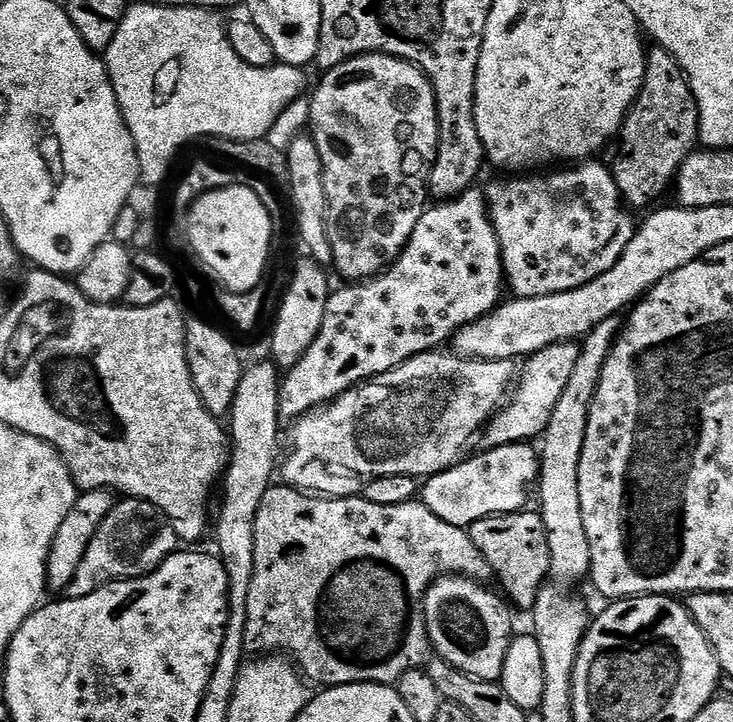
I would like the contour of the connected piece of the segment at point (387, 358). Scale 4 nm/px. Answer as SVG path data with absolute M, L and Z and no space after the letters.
M473 186L460 196L454 196L450 200L436 202L431 206L425 207L422 218L418 218L418 226L414 226L414 234L410 234L408 245L404 248L403 254L391 266L384 269L379 276L372 277L371 280L349 283L344 286L348 288L340 288L337 292L335 289L329 295L326 302L326 314L322 318L322 330L318 330L318 336L314 338L310 350L306 350L306 354L302 354L302 358L296 365L287 369L286 375L280 381L280 415L285 421L295 422L300 417L305 416L306 413L315 412L317 408L323 408L325 404L337 400L341 394L350 391L356 385L370 381L376 376L386 374L400 364L405 364L407 360L414 358L418 354L430 352L447 345L444 343L447 340L449 343L460 329L476 320L481 320L482 317L488 315L489 312L493 312L498 307L502 300L500 291L503 293L506 288L502 250L498 246L498 234L494 230L491 218L488 216L488 202L485 193L481 189L479 192L478 189L479 187Z

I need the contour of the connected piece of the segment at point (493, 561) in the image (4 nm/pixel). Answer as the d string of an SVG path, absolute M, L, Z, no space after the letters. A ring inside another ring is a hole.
M528 511L487 516L469 524L466 529L474 546L478 546L482 558L488 563L489 573L500 579L499 591L517 609L520 607L524 610L531 610L538 602L538 594L546 586L546 581L552 571L550 542L546 538L546 526L542 522L539 511Z

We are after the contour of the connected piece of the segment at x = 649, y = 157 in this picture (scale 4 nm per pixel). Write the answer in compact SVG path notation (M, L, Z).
M652 46L647 49L647 53L646 74L642 82L642 90L635 104L632 105L632 109L628 111L628 117L624 119L624 126L618 137L620 149L616 152L616 161L611 161L610 164L612 177L618 186L620 196L625 205L632 210L651 209L657 203L655 200L667 188L669 191L673 187L676 175L680 173L682 162L686 162L686 158L691 152L697 151L700 144L700 111L688 85L688 77L678 66L676 59L664 48Z

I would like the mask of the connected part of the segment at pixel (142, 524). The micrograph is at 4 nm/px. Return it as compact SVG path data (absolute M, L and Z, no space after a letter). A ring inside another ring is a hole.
M135 498L121 501L121 504L120 501L113 503L90 546L86 546L86 554L82 562L78 562L78 574L74 574L66 590L67 599L86 598L86 594L94 594L94 590L116 580L137 580L139 576L153 572L165 558L177 551L174 526L170 526L168 519L153 504Z

